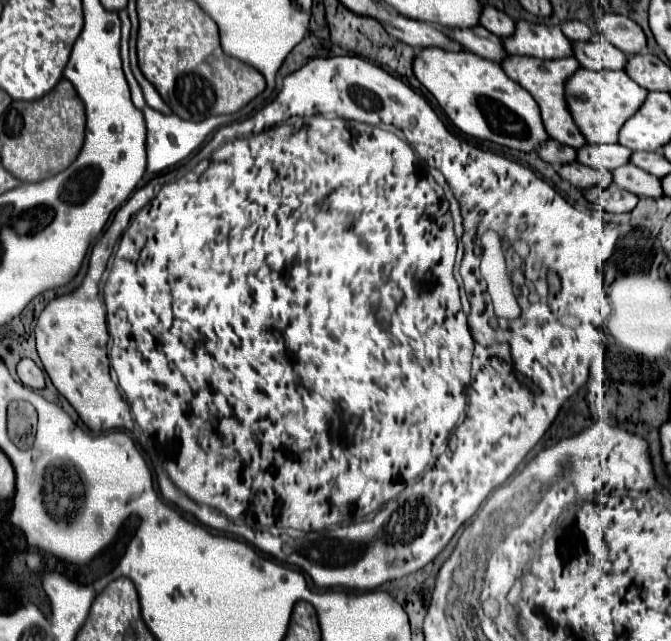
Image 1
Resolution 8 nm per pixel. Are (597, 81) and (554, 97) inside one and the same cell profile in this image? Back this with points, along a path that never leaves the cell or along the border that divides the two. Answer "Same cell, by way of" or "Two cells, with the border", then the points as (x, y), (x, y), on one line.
Two cells, with the border (581, 67), (568, 80), (565, 87), (565, 95), (568, 108), (574, 117), (574, 122), (578, 125), (578, 128), (589, 143)

